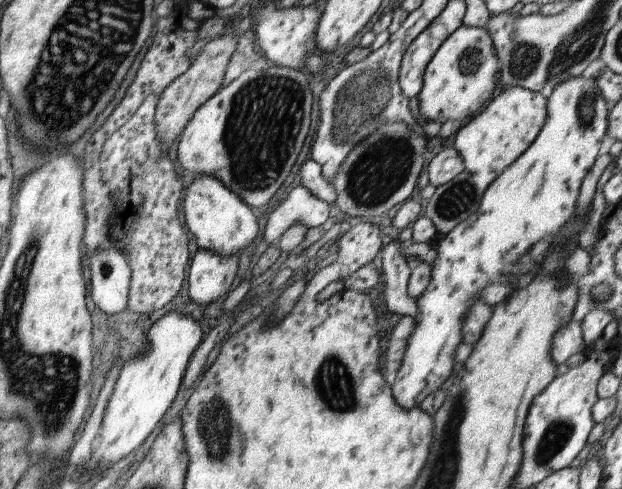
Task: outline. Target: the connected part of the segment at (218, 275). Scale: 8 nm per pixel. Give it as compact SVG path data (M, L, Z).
M197 248L191 276L188 277L191 300L209 306L224 294L229 294L233 279L239 274L239 261L239 256L221 256Z

